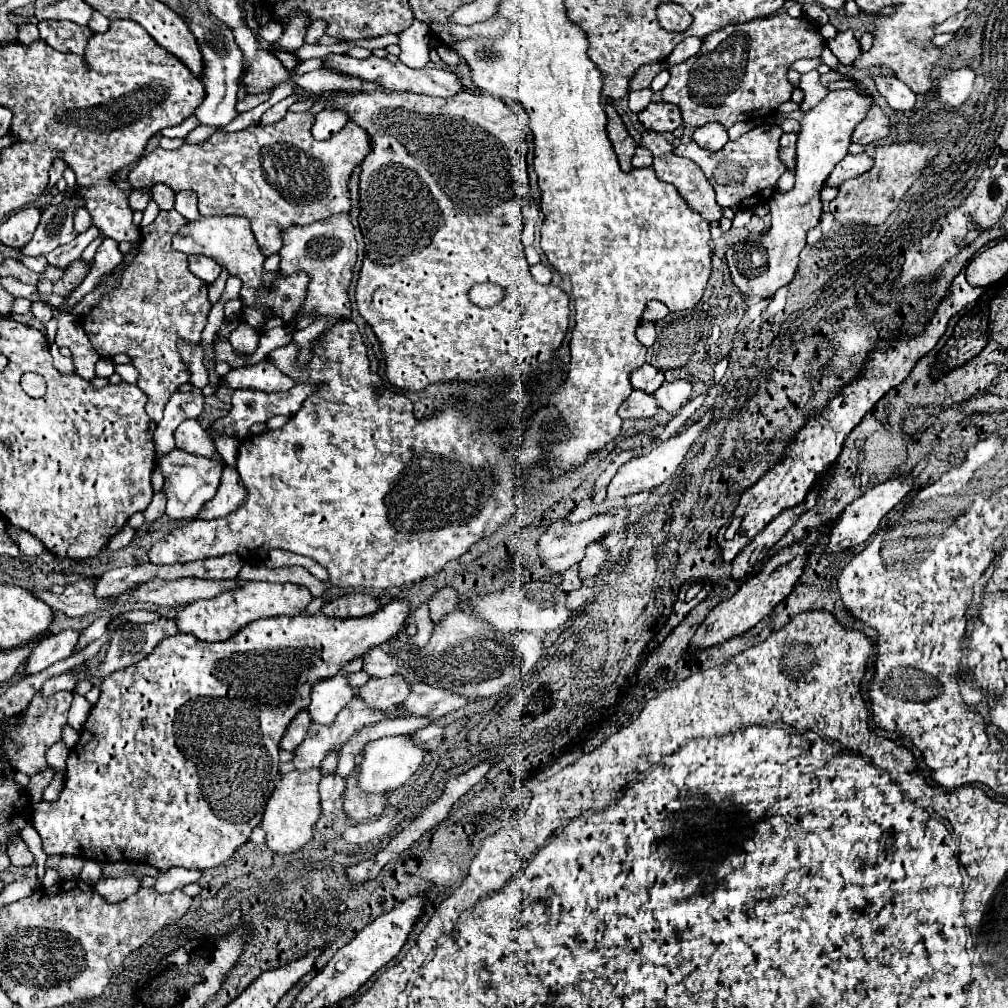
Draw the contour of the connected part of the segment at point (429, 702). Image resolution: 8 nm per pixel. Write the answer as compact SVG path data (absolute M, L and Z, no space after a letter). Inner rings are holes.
M412 684L410 694L400 704L400 710L408 716L424 716L424 718L440 718L451 714L468 704L468 698L456 696L448 690L434 688L428 684Z

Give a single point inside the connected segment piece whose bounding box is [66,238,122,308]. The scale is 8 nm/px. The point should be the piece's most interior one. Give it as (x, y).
(108, 256)

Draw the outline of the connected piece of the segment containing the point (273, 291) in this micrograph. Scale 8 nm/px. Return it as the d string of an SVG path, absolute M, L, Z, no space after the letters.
M202 216L198 220L192 220L182 226L178 234L174 234L172 248L184 254L206 254L220 266L228 268L232 276L238 276L242 280L242 318L258 332L288 324L294 316L294 310L298 310L298 306L302 304L302 298L306 298L306 286L310 282L306 274L292 274L290 278L282 278L280 274L268 274L262 268L264 256L254 240L250 222L244 216Z

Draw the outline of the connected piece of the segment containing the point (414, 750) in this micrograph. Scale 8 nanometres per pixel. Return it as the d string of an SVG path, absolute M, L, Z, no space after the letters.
M390 736L368 742L358 764L358 788L366 794L390 794L416 772L416 768L422 764L422 758L424 750L416 742L408 742L404 736Z

